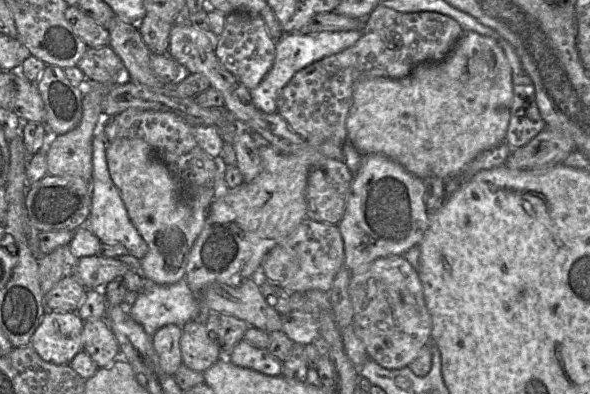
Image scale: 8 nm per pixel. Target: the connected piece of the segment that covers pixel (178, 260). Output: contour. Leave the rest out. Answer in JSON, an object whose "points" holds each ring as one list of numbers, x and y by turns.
{"points":[[120,138,107,143,106,162,128,216,147,244,147,253,141,259,143,278,158,285,172,285,185,279,190,251,214,200,213,186,200,188,193,198,184,200,180,181,153,155,150,145,138,138]]}

